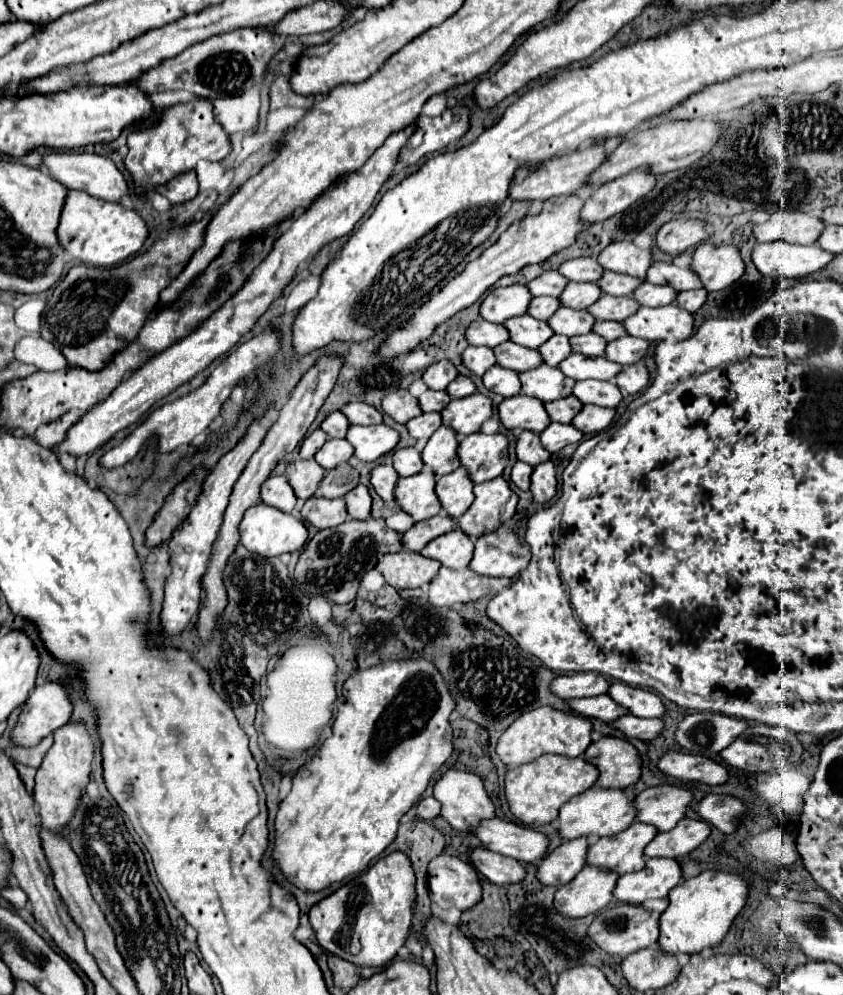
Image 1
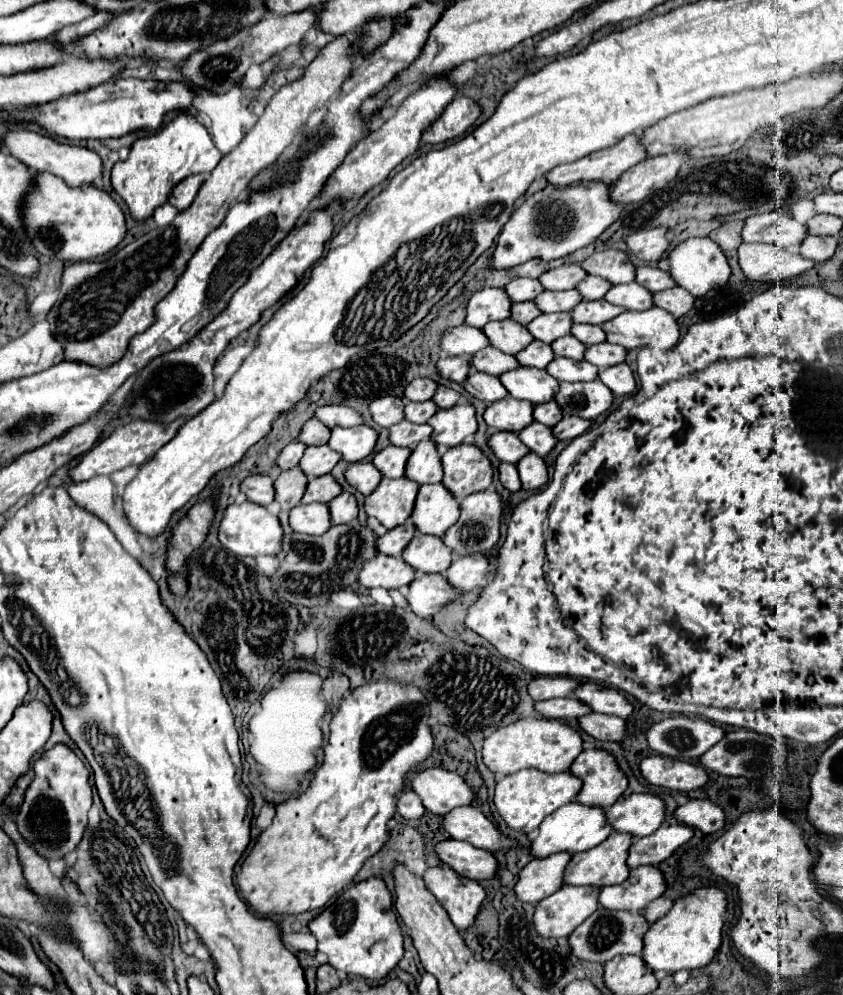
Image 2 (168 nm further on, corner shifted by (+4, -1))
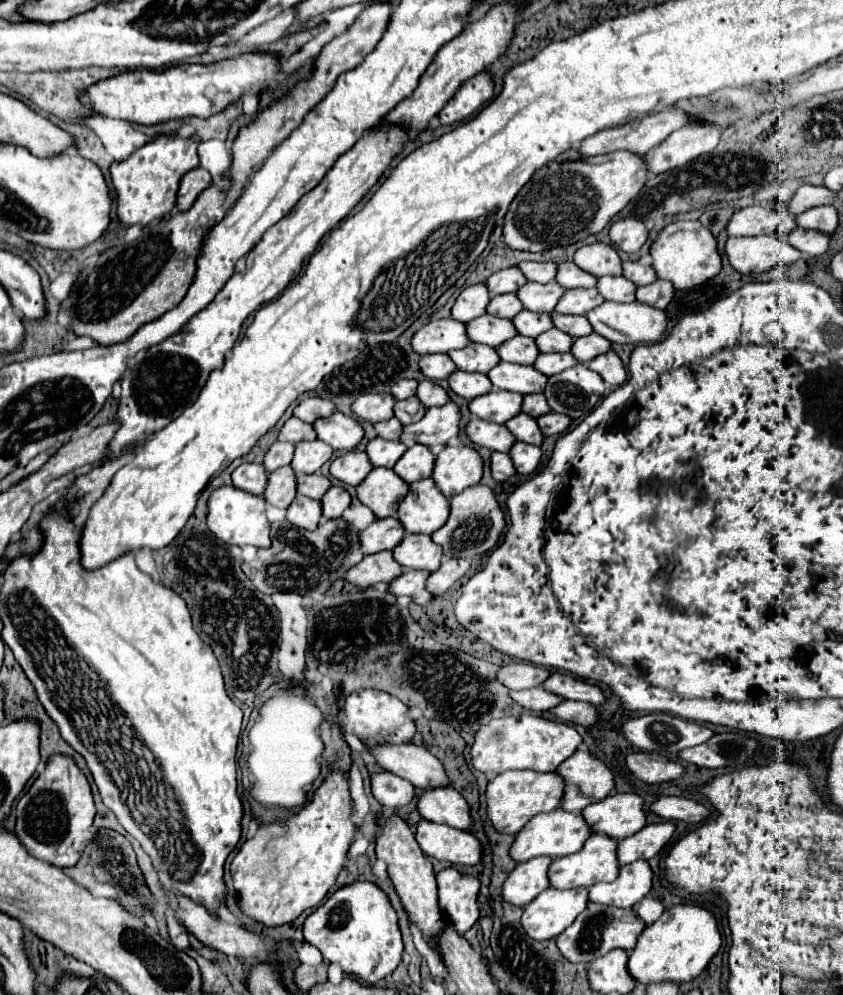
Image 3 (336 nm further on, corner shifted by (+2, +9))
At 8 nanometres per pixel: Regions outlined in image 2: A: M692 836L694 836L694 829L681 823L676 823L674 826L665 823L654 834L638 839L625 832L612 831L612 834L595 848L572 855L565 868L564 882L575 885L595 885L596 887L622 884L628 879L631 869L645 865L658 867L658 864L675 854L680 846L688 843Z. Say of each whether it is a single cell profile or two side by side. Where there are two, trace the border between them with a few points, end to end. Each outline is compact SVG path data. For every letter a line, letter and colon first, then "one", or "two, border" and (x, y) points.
A: two, border (634, 838), (629, 846), (626, 860), (626, 863), (631, 868)

